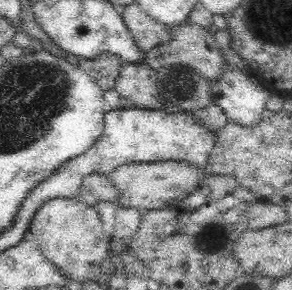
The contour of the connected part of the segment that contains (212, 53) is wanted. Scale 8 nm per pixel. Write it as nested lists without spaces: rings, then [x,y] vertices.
[[[186,19],[180,25],[170,26],[169,33],[170,41],[168,43],[156,45],[144,57],[144,63],[148,64],[152,69],[160,69],[170,64],[184,64],[202,74],[209,82],[214,83],[222,75],[222,71],[228,67],[212,30],[200,27]]]

